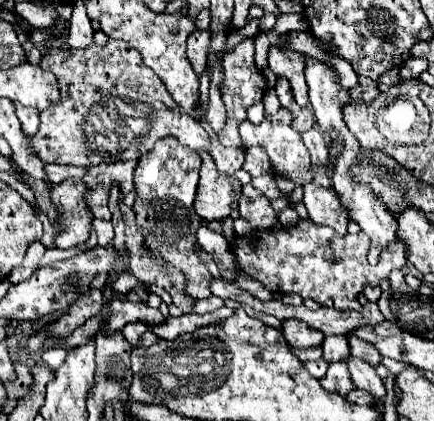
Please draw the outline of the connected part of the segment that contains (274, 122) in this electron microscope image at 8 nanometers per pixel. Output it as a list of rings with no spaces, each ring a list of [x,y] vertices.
[[[279,109],[275,115],[265,117],[259,125],[253,125],[248,119],[241,123],[241,137],[247,147],[251,145],[263,145],[269,153],[269,159],[273,163],[273,171],[279,177],[291,179],[295,185],[305,185],[311,181],[311,161],[309,161],[309,151],[301,141],[301,135],[293,131],[291,126],[291,113],[287,109]]]

